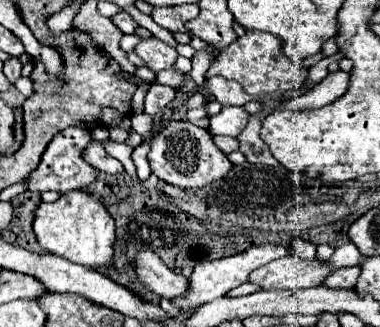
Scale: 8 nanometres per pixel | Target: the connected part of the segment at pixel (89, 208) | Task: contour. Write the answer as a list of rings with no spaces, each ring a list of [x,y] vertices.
[[[87,191],[63,193],[53,203],[39,203],[33,231],[43,249],[85,267],[107,267],[113,263],[115,221],[103,205],[103,197]]]

